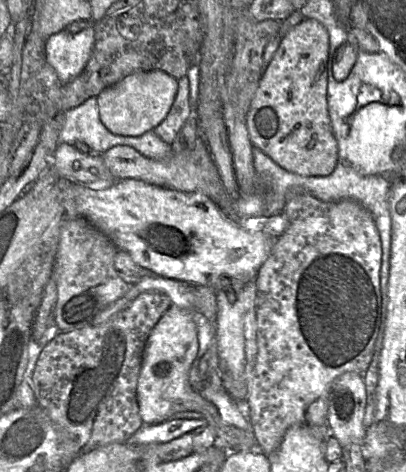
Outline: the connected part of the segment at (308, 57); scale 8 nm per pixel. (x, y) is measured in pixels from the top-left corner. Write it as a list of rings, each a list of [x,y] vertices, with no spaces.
[[[304,18],[294,26],[281,39],[264,70],[246,115],[253,147],[301,176],[327,176],[338,162],[338,144],[327,102],[329,45],[328,31],[318,20]]]

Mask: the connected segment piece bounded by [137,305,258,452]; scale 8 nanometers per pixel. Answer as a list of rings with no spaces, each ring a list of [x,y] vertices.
[[[172,305],[152,329],[143,351],[137,385],[137,401],[143,425],[162,423],[182,411],[198,412],[215,429],[215,447],[228,452],[252,450],[258,444],[254,433],[223,422],[214,404],[196,392],[190,384],[189,372],[198,350],[198,330],[192,313]]]

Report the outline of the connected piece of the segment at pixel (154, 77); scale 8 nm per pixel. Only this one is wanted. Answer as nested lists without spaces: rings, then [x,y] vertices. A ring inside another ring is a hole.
[[[161,70],[131,73],[97,95],[99,115],[113,134],[140,136],[153,130],[169,112],[178,91],[178,80]]]

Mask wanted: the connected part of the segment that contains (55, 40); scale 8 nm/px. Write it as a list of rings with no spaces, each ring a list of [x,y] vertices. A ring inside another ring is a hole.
[[[89,26],[79,32],[70,33],[63,29],[51,34],[46,40],[46,61],[55,70],[59,80],[67,83],[77,77],[86,66],[95,43],[93,26]]]

